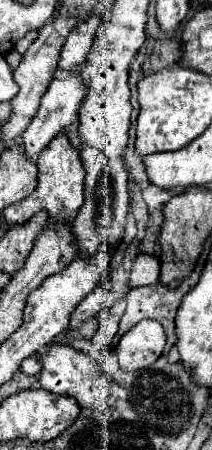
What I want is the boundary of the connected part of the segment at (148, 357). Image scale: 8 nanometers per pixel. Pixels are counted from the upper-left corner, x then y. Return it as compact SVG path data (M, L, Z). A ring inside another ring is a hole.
M141 320L117 344L117 360L121 370L135 372L149 368L165 348L165 330L155 320Z

